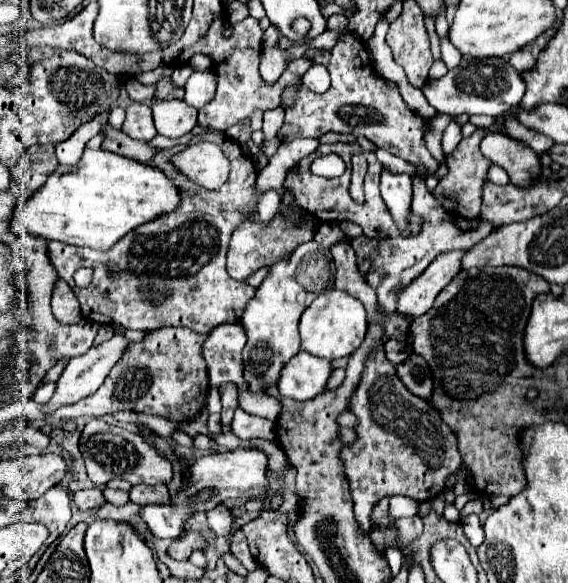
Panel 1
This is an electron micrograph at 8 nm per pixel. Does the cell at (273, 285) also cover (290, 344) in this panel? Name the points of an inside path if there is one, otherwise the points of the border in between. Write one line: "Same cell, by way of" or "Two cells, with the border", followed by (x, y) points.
Same cell, by way of (282, 315)

